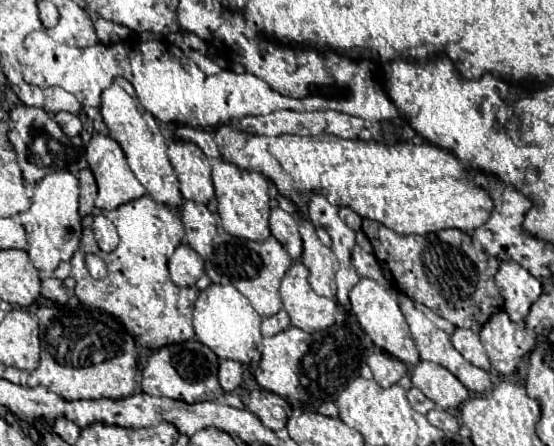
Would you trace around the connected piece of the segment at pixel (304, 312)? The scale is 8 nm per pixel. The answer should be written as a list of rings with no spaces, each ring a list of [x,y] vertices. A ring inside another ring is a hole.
[[[294,262],[280,282],[280,298],[292,324],[304,332],[312,332],[330,326],[340,308],[336,300],[318,296],[308,286],[306,276],[306,266],[302,262]]]

